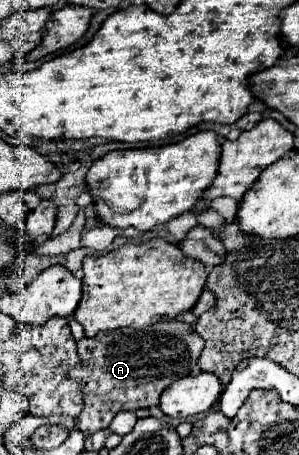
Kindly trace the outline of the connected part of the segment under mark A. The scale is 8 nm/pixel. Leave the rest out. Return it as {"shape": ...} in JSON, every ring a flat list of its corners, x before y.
{"shape":[[178,320,142,328,142,336,134,328,120,328,78,340,80,364,68,372,72,380,80,382,84,394,84,410,76,418,76,428,84,436,92,436,98,430,108,428,120,410,158,406,164,388,174,380,188,376,198,364,202,348,204,340,188,324]]}

